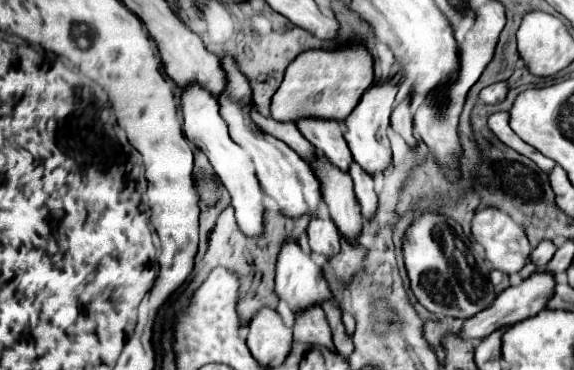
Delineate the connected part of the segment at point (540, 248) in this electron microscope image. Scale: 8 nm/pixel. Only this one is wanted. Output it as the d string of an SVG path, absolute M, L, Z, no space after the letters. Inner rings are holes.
M541 241L533 253L531 253L531 263L537 267L537 269L543 269L543 265L547 265L547 261L551 261L553 253L555 253L555 245L551 241Z

